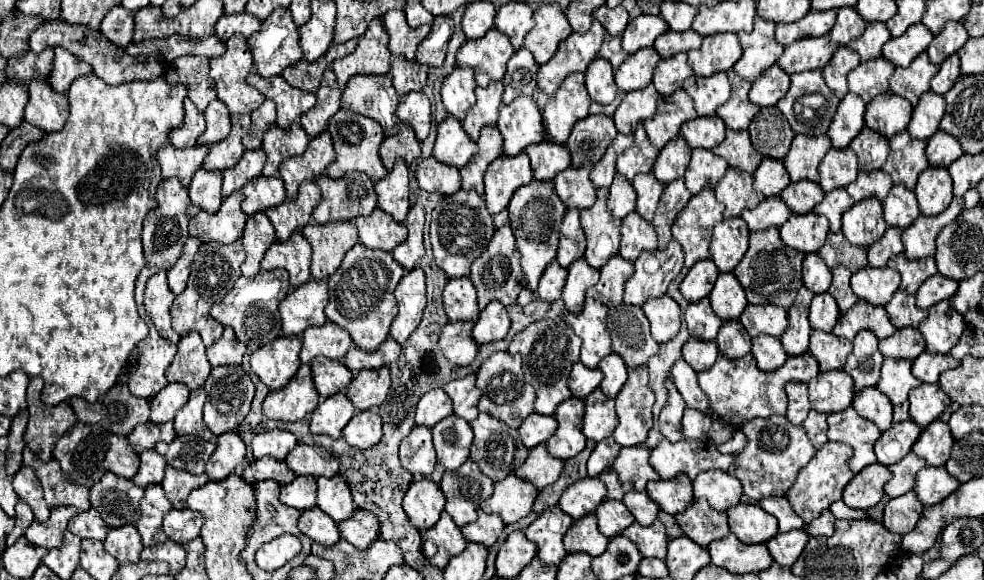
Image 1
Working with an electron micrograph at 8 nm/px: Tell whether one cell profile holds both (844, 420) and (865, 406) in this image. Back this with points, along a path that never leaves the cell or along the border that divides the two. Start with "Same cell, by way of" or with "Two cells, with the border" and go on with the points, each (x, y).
Two cells, with the border (851, 406), (861, 417), (869, 419), (869, 421), (873, 421), (873, 423), (877, 425), (877, 427), (882, 432)

